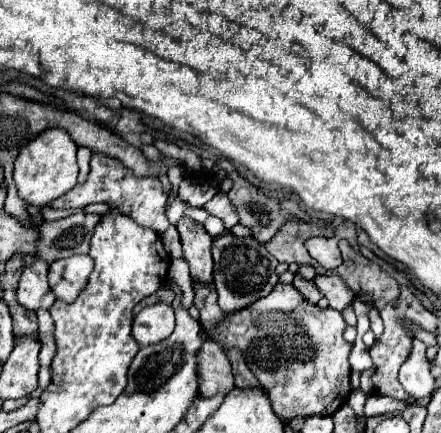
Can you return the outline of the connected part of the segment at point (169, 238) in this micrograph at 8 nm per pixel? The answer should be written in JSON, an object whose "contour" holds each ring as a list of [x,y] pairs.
{"contour":[[[170,226],[164,234],[162,234],[162,242],[166,246],[166,250],[170,252],[172,258],[182,258],[182,244],[178,238],[178,230],[174,226]]]}

